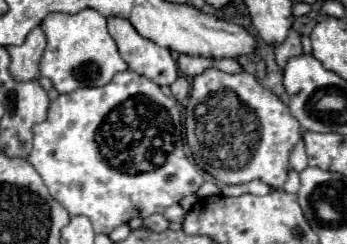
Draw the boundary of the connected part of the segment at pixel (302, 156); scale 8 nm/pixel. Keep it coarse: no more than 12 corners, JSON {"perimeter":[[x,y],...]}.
{"perimeter":[[300,139],[290,153],[290,167],[302,171],[308,161]]}

